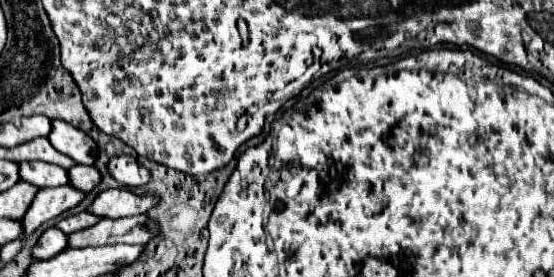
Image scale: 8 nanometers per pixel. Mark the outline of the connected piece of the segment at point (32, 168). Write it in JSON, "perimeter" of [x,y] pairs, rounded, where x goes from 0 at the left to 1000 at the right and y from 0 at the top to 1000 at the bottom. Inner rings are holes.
{"perimeter":[[[43,585],[32,592],[36,614],[36,643],[69,671],[69,679],[83,679],[83,671],[116,671],[123,664],[123,621],[101,592],[79,592],[79,585]]]}

